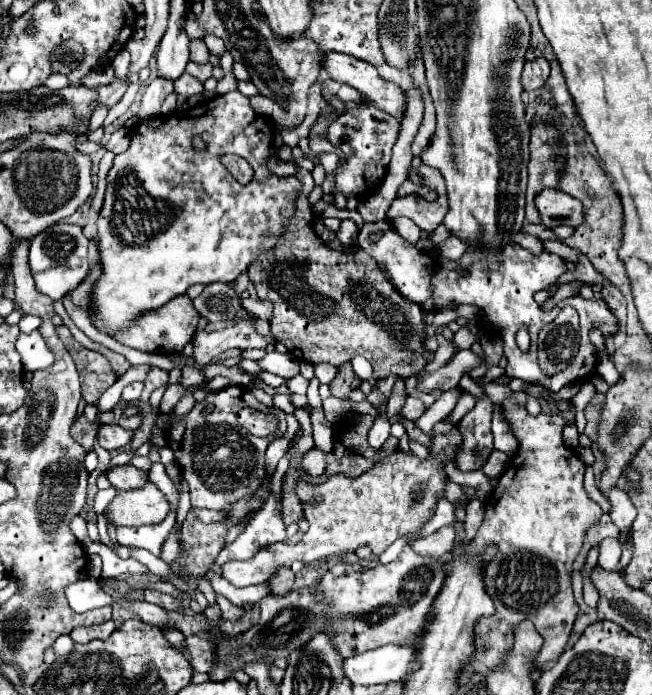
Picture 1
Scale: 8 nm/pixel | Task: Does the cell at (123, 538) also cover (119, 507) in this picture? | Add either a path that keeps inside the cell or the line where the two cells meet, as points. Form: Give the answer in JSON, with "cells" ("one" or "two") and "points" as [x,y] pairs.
{"cells":"two","points":[[117,527],[144,527],[145,525],[152,525],[163,522],[167,516]]}

